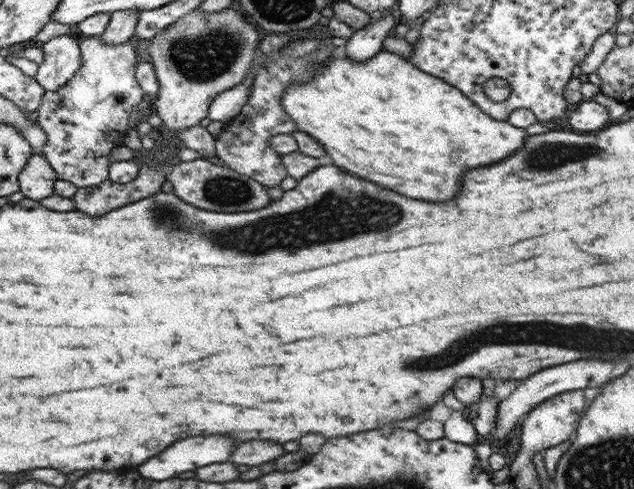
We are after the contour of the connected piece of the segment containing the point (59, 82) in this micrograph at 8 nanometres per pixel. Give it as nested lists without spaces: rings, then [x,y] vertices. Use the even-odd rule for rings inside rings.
[[[73,35],[57,36],[42,46],[45,59],[35,79],[46,91],[58,91],[74,78],[82,67],[81,47]]]

